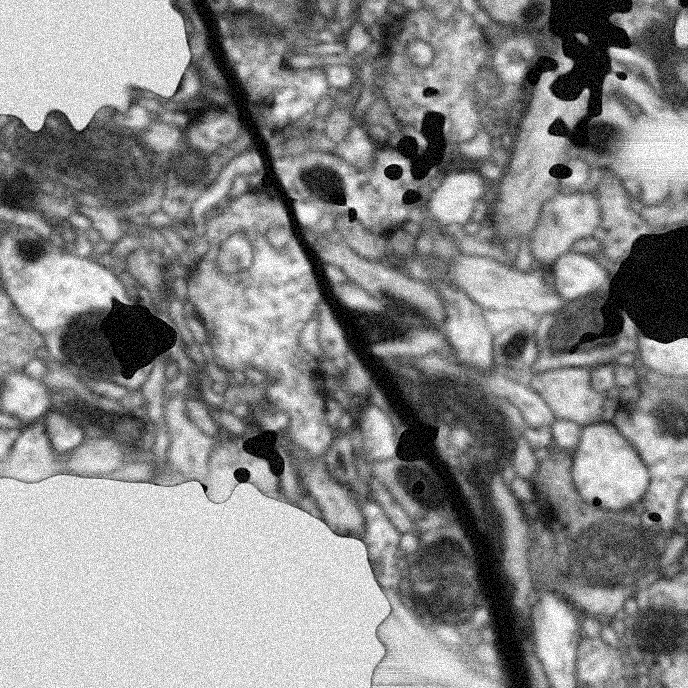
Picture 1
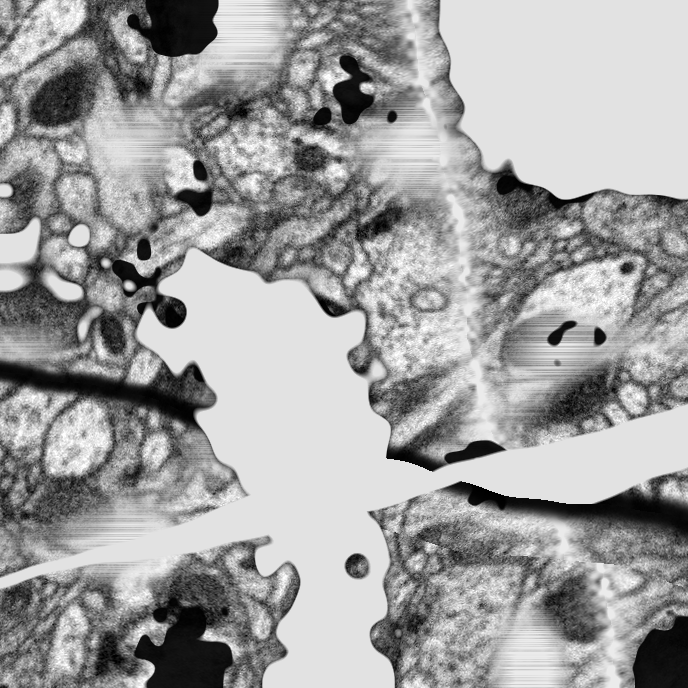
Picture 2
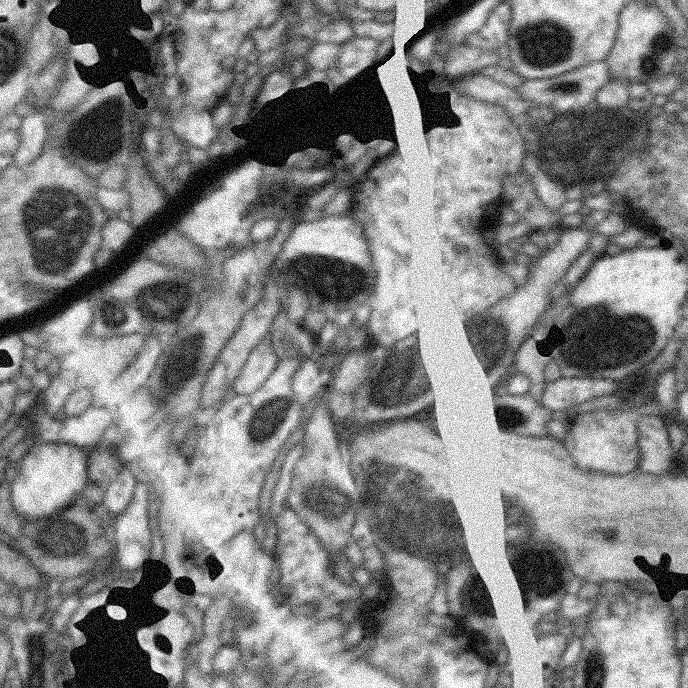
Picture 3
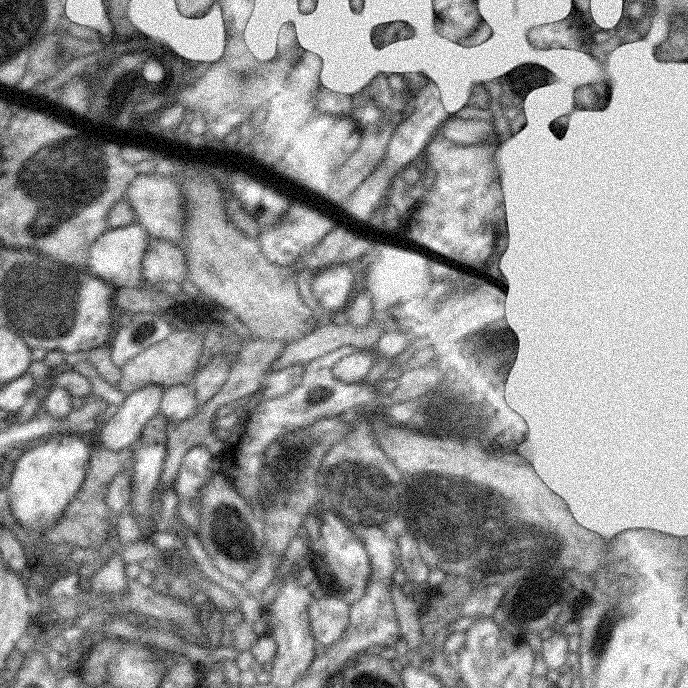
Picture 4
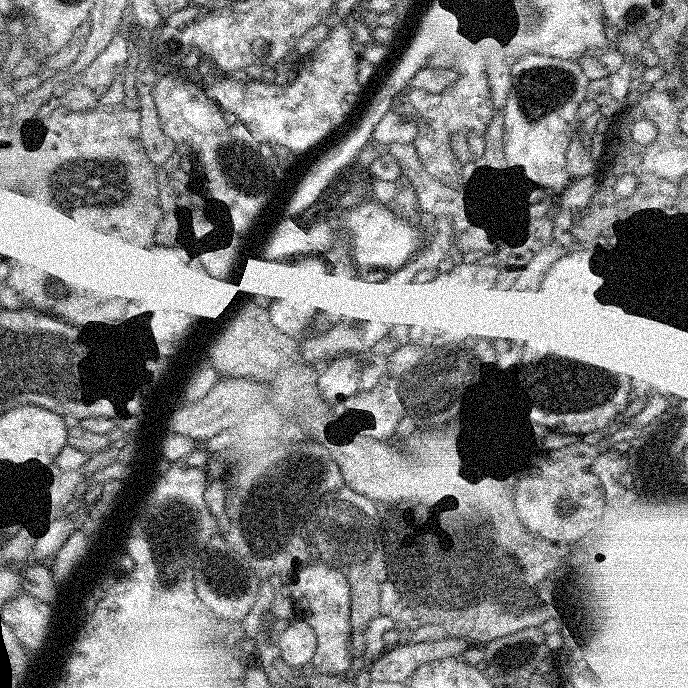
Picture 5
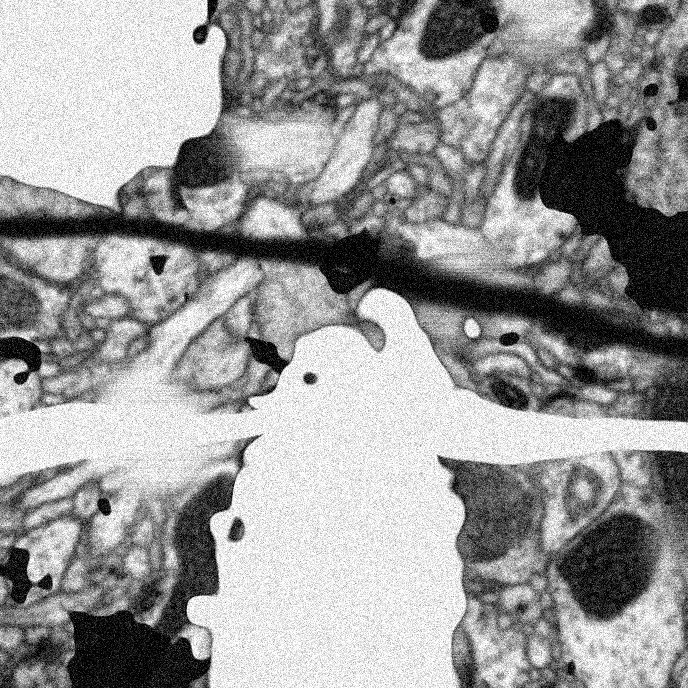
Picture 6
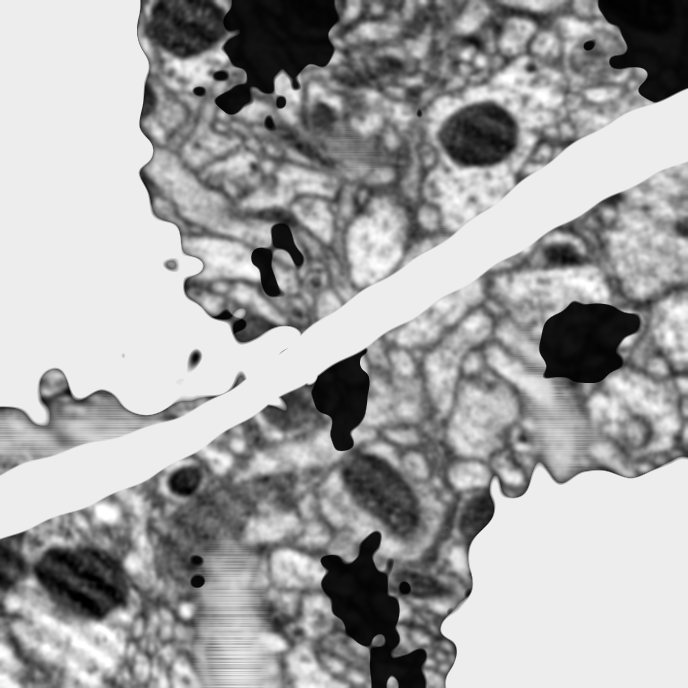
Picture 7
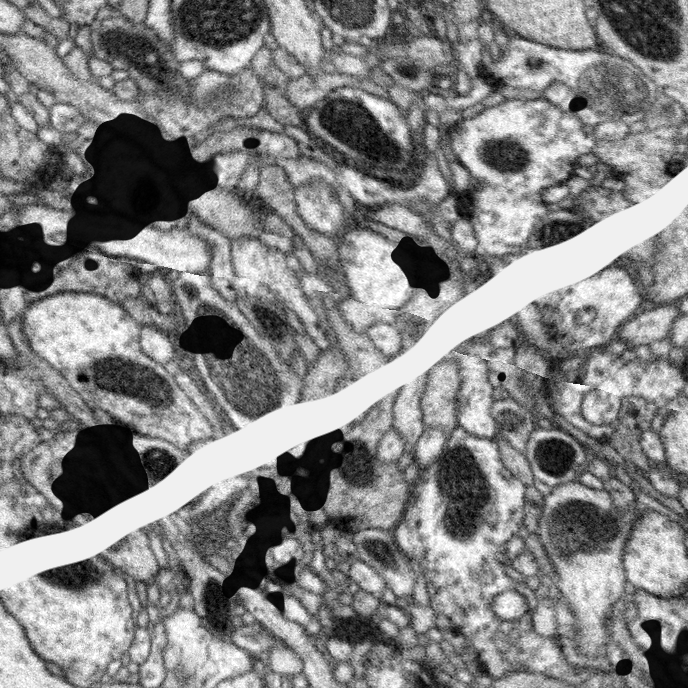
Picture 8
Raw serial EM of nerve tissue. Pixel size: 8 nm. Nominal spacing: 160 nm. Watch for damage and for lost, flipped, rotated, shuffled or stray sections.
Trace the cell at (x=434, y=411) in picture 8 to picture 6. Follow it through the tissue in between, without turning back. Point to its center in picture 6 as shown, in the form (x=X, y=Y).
(x=210, y=362)

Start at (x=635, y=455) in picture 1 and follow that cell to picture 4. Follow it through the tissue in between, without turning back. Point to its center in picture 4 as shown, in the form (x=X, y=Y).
(x=45, y=480)

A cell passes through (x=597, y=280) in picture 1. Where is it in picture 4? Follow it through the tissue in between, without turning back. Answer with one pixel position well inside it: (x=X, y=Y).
(x=116, y=256)

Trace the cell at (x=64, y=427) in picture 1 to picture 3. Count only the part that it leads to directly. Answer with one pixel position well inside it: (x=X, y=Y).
(x=655, y=453)

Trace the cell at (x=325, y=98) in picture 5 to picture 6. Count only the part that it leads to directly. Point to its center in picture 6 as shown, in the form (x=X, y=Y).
(x=190, y=154)

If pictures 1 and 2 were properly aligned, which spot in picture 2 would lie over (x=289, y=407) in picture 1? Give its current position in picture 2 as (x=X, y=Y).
(x=387, y=402)

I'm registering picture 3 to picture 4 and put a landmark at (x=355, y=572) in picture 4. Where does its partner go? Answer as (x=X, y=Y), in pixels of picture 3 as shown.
(x=314, y=573)

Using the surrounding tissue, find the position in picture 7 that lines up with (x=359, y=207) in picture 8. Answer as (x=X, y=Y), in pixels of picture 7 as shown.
(x=349, y=205)

